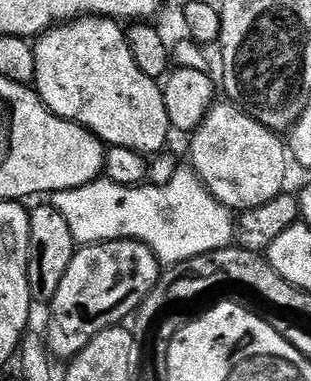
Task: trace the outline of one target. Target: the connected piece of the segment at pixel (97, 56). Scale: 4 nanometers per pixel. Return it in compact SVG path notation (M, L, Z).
M77 18L74 22L53 26L33 43L33 50L35 76L32 86L51 114L86 127L107 147L119 146L143 156L165 148L172 127L164 108L162 87L136 68L136 60L132 60L132 52L128 52L125 29L113 18Z

